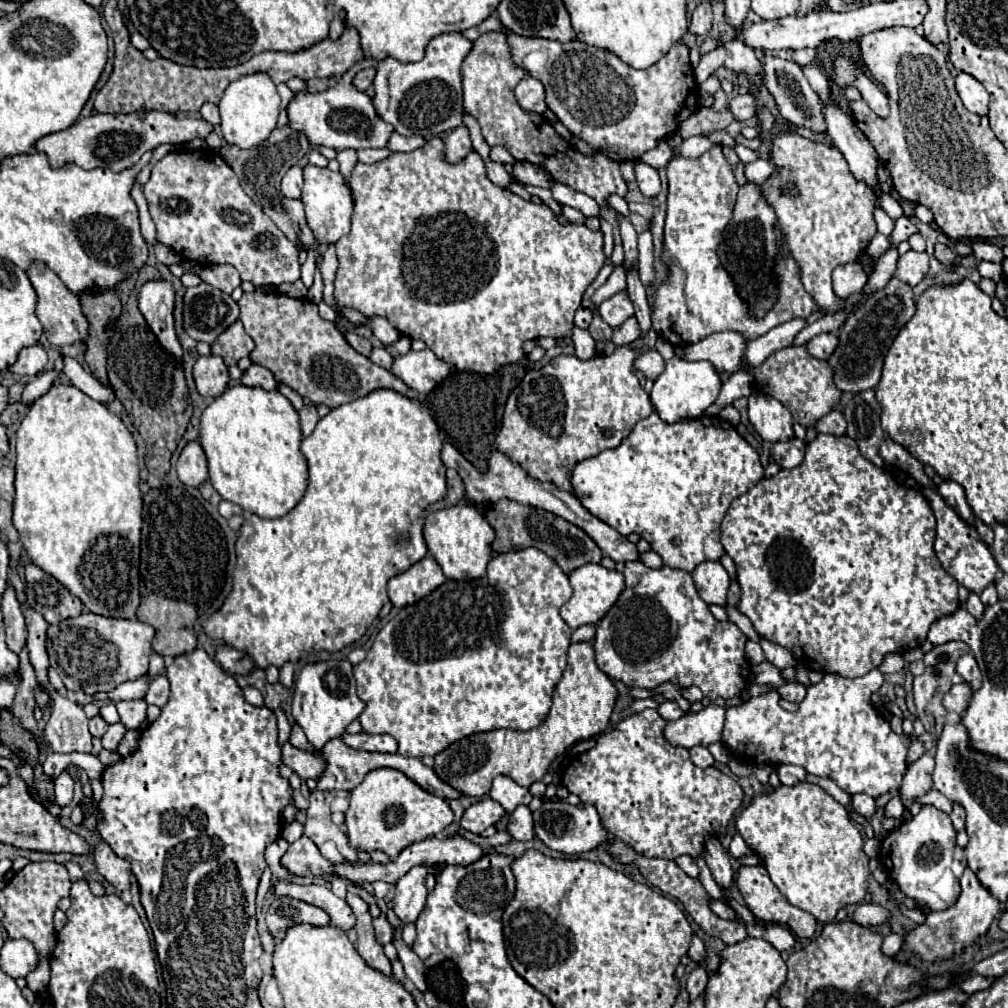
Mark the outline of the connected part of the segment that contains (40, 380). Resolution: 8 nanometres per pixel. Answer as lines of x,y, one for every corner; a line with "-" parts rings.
48,370
48,372
42,372
40,376
36,376
34,380
30,380
30,382
24,386
24,392
22,392
20,402
22,402
22,404
32,404
36,398
40,398
42,394
48,392
48,388
52,386
54,380
58,380
58,376
60,376
58,370

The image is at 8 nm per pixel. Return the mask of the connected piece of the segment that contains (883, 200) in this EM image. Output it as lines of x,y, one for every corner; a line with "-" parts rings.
878,194
878,202
880,202
880,208
882,208
892,220
898,220
900,216
904,216
902,206
900,206
890,194

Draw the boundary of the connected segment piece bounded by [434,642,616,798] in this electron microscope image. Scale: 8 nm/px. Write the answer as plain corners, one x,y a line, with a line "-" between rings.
570,644
568,668
554,688
550,714
538,728
528,732
500,728
462,738
434,756
434,772
442,782
474,798
488,796
492,780
500,774
510,776
516,784
522,784
524,788
530,788
530,784
546,776
552,760
558,754
562,754
572,744
594,738
606,730
614,702
616,688
610,678
596,666
592,644

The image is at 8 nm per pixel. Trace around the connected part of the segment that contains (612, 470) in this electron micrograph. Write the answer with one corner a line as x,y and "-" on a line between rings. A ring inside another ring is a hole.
652,412
648,418
640,420
634,430
630,432
628,438
622,440
620,446
612,448
612,450
606,450
606,452
600,452
598,456
594,458
586,458
584,462
578,462
572,470
570,470
570,484
572,484
572,494
580,500
580,504
594,516
598,516
602,522
606,522
608,526
612,526
614,530
618,530
622,536
628,536
628,534
638,534
640,538
644,538
652,550
656,554
662,556
664,564
670,566
670,568
680,568
680,570
686,570
686,572
692,572
700,562
704,560
720,560
720,556
724,554
724,548
720,544
720,522
724,520
726,512
728,512
728,506
732,504
734,498
738,498
740,494
744,494
748,488
752,488
764,474
764,468
760,466
760,456
758,452
734,430
734,426
726,420
722,420
720,416
702,416
702,418
692,418
692,420
682,420
678,424
664,424
656,412
-
676,538
680,538
680,546
676,546

